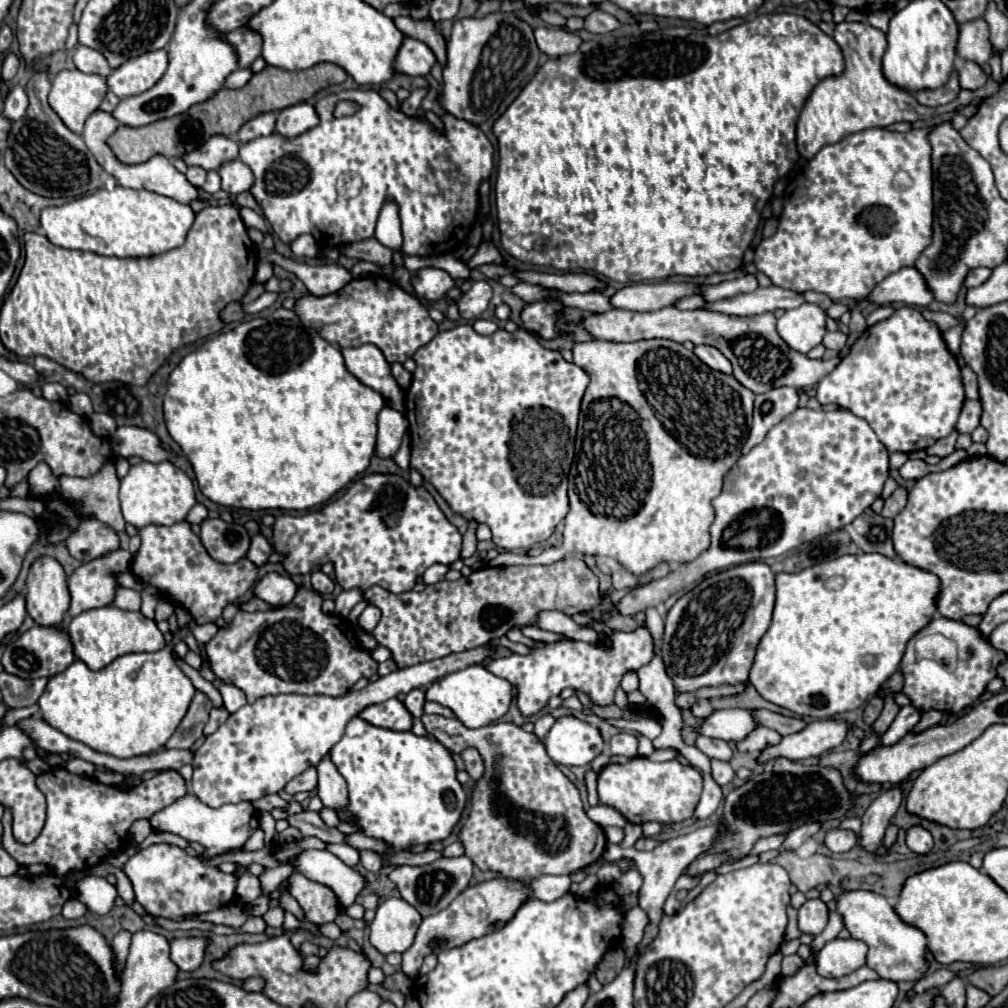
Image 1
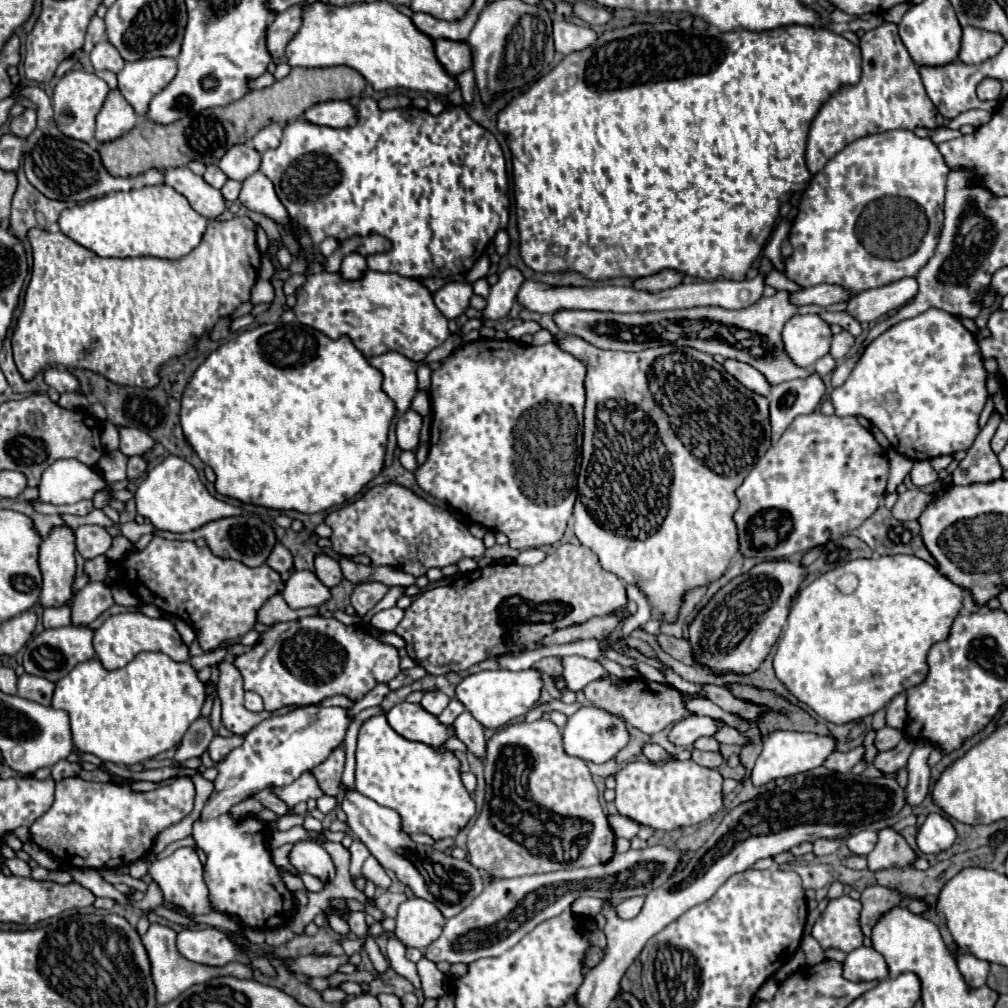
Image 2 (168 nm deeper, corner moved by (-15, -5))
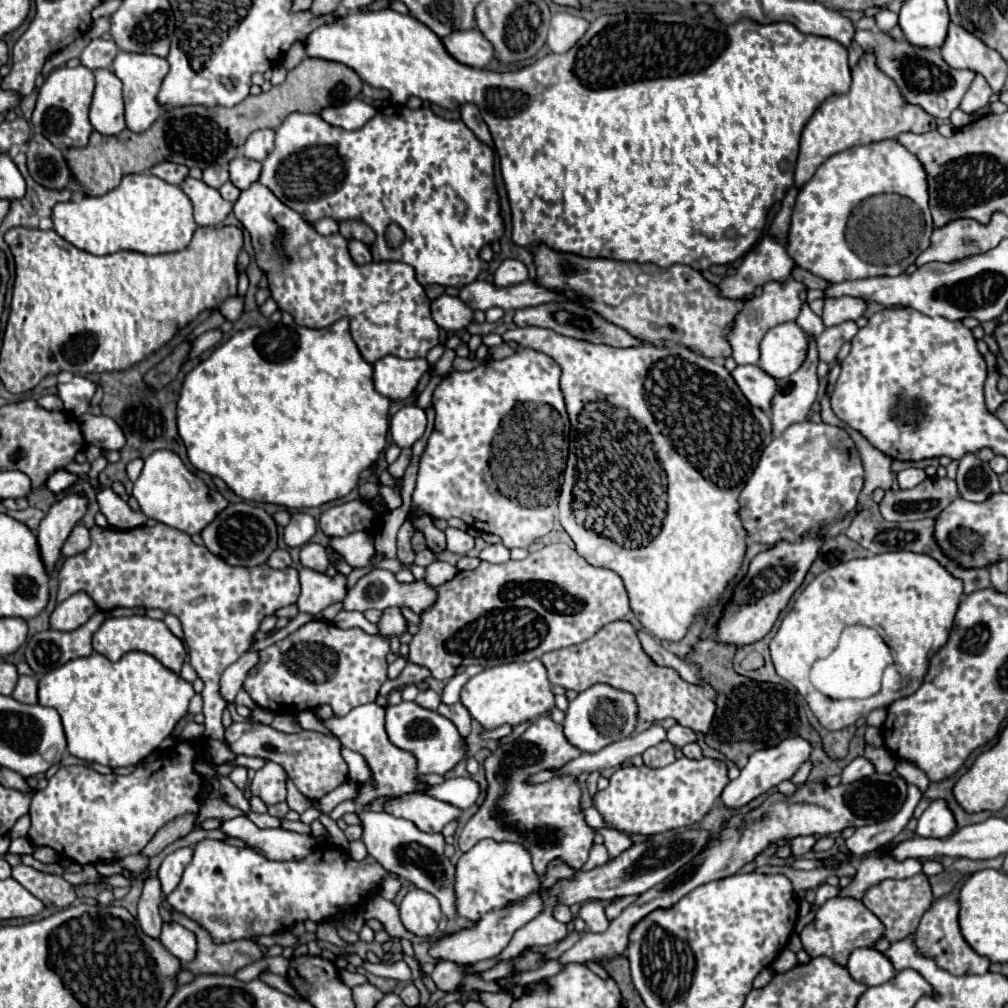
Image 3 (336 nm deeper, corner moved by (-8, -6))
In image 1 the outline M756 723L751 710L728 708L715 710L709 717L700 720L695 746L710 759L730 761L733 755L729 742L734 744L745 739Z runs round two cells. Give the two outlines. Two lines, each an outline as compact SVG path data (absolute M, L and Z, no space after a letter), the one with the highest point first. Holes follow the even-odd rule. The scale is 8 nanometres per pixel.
M728 708L715 710L709 717L700 720L697 733L736 744L745 739L756 726L751 710Z
M700 735L695 741L697 750L702 751L702 754L707 755L710 759L719 759L730 761L733 755L729 742L717 738L705 737Z

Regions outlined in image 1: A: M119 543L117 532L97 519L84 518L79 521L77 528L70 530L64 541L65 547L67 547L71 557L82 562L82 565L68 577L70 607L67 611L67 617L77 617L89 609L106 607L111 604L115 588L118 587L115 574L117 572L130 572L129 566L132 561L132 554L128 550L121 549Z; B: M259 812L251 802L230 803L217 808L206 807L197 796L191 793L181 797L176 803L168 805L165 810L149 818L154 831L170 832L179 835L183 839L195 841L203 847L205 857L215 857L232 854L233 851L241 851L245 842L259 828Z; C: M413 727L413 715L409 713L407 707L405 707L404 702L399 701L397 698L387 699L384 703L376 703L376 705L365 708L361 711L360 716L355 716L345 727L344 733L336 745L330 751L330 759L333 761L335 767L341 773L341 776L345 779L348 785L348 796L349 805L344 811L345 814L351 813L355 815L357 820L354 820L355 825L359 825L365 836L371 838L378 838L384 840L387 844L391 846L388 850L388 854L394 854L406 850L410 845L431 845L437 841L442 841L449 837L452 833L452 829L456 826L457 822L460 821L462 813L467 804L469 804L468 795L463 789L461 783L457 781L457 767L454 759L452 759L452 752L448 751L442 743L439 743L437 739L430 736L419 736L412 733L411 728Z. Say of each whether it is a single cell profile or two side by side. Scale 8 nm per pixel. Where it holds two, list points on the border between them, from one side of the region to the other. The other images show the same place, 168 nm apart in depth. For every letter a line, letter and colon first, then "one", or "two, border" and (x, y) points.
A: two, border (119, 548), (100, 556), (82, 562)
B: one
C: two, border (360, 716), (376, 726), (392, 730), (410, 731)

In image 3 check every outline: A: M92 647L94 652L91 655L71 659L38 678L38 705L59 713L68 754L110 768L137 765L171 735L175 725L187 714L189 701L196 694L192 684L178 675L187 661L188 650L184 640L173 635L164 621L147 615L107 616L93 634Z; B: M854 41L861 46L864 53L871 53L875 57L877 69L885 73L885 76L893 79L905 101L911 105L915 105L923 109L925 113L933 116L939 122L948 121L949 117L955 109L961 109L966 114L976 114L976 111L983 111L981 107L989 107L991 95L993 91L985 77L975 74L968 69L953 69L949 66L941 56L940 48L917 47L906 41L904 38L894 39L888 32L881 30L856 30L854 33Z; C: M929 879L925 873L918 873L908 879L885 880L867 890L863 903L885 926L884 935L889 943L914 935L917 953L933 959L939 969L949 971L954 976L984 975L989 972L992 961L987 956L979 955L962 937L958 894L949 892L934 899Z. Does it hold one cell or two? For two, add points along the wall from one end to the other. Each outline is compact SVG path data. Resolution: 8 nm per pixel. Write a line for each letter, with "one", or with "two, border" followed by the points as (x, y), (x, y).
A: two, border (94, 652), (114, 661), (129, 650), (140, 650), (152, 654), (177, 673)
B: two, border (975, 74), (965, 91), (958, 107)
C: two, border (934, 899), (920, 916), (914, 934)

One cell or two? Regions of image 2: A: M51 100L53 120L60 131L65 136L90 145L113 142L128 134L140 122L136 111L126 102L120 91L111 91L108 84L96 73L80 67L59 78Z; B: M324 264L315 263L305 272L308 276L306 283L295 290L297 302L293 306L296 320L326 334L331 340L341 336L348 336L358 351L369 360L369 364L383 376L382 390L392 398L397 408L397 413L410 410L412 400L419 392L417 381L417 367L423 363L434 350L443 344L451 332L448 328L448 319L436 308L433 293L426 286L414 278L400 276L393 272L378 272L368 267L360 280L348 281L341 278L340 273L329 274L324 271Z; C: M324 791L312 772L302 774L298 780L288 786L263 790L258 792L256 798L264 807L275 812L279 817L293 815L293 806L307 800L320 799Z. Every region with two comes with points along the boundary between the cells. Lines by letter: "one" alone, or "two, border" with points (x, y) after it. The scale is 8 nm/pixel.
A: two, border (110, 90), (95, 115), (94, 141), (96, 143)
B: two, border (369, 360), (374, 355), (393, 350), (419, 363)
C: two, border (271, 790), (282, 799), (292, 807)

